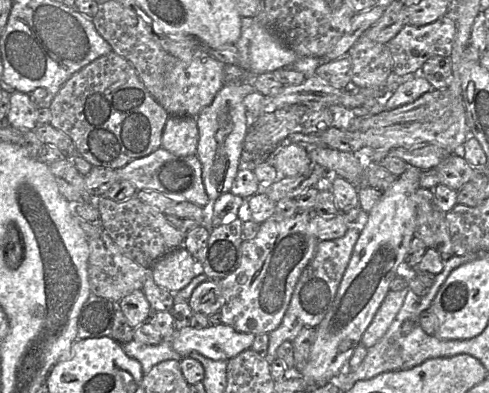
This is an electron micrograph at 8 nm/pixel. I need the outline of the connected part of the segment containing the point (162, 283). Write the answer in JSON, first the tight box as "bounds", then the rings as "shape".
{"bounds":[150,246,195,292],"shape":[[[181,246],[159,259],[150,268],[150,273],[158,286],[177,292],[195,277],[194,263],[193,256]]]}

